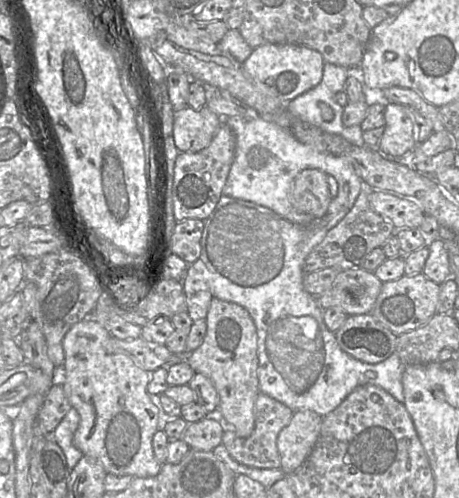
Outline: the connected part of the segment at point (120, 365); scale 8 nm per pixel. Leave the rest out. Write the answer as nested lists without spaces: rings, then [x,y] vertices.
[[[92,317],[71,327],[63,339],[64,363],[59,381],[73,408],[80,416],[74,441],[84,455],[94,458],[107,473],[147,478],[156,476],[162,466],[154,455],[152,439],[155,432],[163,429],[163,414],[159,408],[159,396],[149,394],[147,385],[151,372],[140,368],[127,354],[113,350],[112,336],[107,329]]]

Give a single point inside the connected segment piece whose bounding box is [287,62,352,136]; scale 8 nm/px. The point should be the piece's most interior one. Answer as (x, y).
(317, 106)

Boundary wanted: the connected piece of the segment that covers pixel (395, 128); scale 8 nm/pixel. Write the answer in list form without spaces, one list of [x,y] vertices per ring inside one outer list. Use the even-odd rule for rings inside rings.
[[[387,103],[384,116],[384,133],[378,150],[394,157],[411,152],[420,142],[415,111],[406,105]]]

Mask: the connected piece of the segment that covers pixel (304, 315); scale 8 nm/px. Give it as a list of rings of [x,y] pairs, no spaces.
[[[222,195],[213,212],[207,219],[204,220],[204,229],[200,240],[201,251],[198,259],[200,259],[205,264],[209,273],[208,285],[213,296],[244,307],[249,312],[255,323],[257,331],[258,354],[257,376],[260,392],[275,398],[276,400],[288,406],[293,411],[310,410],[317,413],[321,417],[328,415],[335,408],[337,408],[351,392],[366,384],[372,384],[381,387],[390,395],[392,395],[396,400],[402,402],[402,376],[407,364],[404,363],[395,353],[388,357],[386,360],[376,364],[365,363],[349,356],[339,347],[334,332],[330,331],[325,325],[322,317],[323,309],[318,305],[316,298],[310,295],[304,288],[304,277],[306,275],[304,271],[304,264],[306,258],[315,248],[315,246],[323,240],[326,230],[327,226],[319,226],[314,228],[301,227],[286,220],[269,208],[258,205],[251,201]]]

